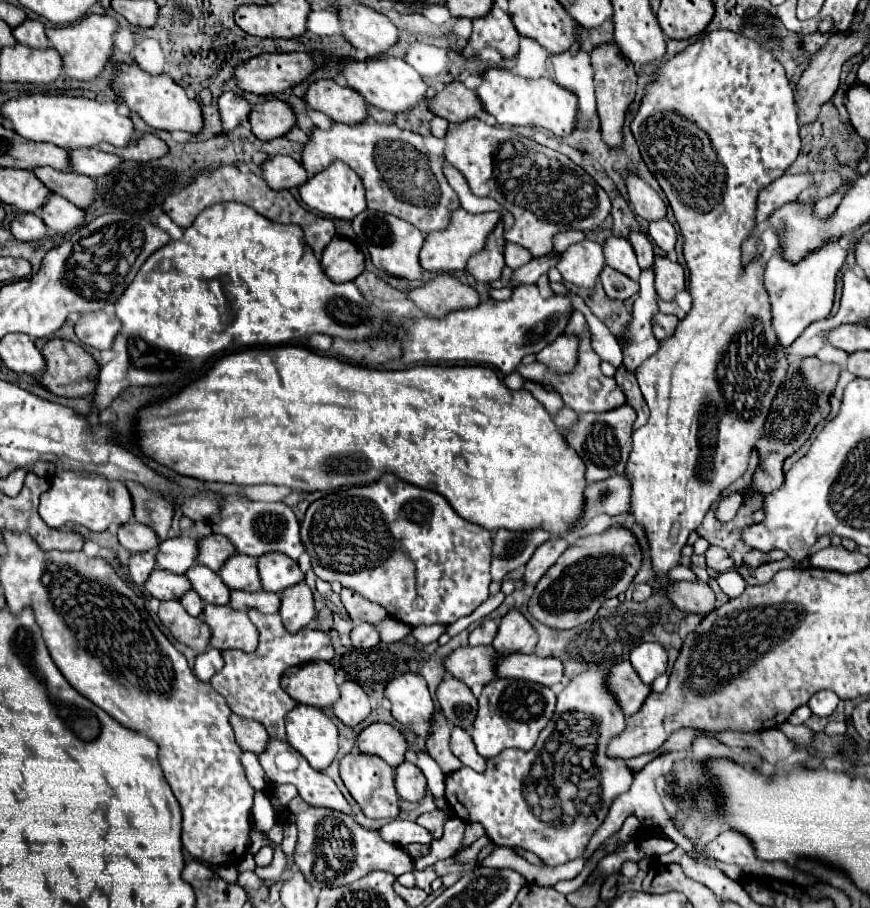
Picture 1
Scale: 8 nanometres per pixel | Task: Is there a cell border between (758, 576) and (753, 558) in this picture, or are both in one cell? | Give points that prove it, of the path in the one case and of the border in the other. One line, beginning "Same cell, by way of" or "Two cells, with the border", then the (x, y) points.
Two cells, with the border (745, 567), (756, 568), (760, 565), (763, 565), (764, 563), (771, 563), (772, 561), (785, 559), (787, 556)

